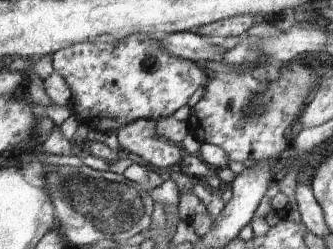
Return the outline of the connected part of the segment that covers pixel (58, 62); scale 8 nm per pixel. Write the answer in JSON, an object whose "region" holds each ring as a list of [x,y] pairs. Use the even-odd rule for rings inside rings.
{"region":[[[133,34],[118,42],[79,42],[59,50],[53,57],[53,71],[63,77],[71,89],[68,107],[81,125],[97,131],[115,132],[139,121],[160,120],[173,115],[200,87],[210,80],[200,63],[173,55],[149,34]]]}

